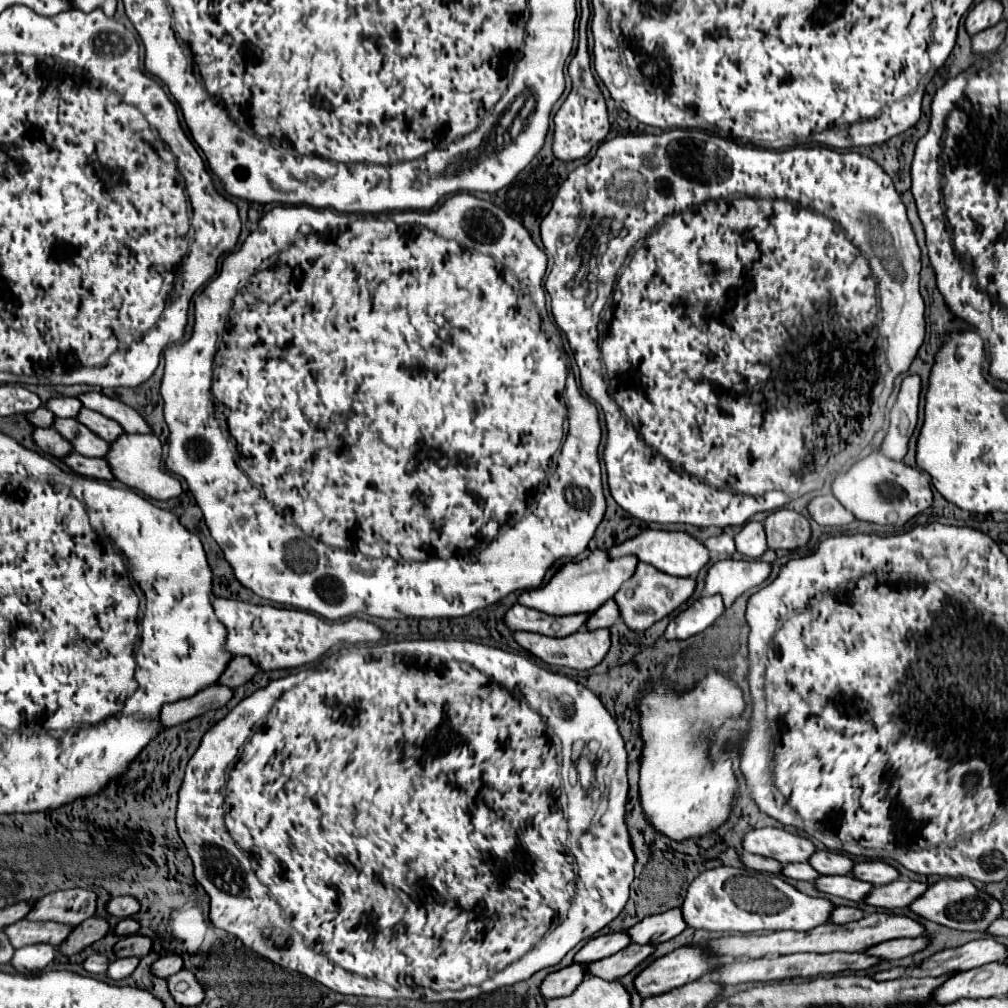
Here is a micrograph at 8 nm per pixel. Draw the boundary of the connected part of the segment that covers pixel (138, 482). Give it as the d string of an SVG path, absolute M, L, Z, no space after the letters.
M121 434L121 438L109 444L109 454L105 454L115 480L121 484L143 492L153 500L169 500L181 494L181 482L167 474L161 464L161 442L155 434Z

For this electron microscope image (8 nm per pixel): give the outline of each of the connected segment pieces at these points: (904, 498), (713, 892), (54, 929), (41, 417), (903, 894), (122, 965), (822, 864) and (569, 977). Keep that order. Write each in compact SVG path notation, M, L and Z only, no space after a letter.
M871 452L869 456L851 464L849 470L837 474L831 482L831 494L857 520L875 522L881 526L903 526L909 518L923 512L933 502L929 476L925 472L909 468L903 462L889 460L881 452Z
M713 868L699 874L681 906L685 924L709 932L777 932L777 930L811 930L829 920L833 904L825 898L811 898L797 892L779 876L747 868Z
M19 920L11 926L5 928L5 934L9 936L11 946L19 950L21 946L31 946L31 944L53 944L59 946L71 932L71 926L63 926L57 922L29 922L29 920Z
M37 408L33 410L33 414L25 414L27 420L33 424L33 426L39 426L39 428L51 428L53 426L53 414L47 410L47 408Z
M895 880L885 886L875 886L871 894L863 898L863 902L875 908L885 908L885 910L907 908L913 900L917 900L925 892L925 888L927 884L921 884L921 882Z
M117 958L115 962L109 964L107 976L111 980L123 980L137 968L137 964L139 964L139 958Z
M819 850L807 860L819 874L849 874L853 868L853 862L845 854Z
M571 964L563 970L551 972L549 976L545 976L545 980L539 986L541 996L545 1000L551 1000L551 998L561 998L561 996L573 994L573 990L585 978L585 968L587 968L585 964Z

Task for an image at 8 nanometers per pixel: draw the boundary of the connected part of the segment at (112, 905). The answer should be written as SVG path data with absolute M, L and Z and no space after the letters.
M117 896L109 900L105 910L117 918L129 918L139 912L139 902L133 896Z

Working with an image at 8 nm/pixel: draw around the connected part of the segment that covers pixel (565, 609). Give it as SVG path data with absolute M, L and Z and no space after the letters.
M595 550L591 556L587 556L581 562L565 564L549 580L547 586L535 588L533 592L521 592L517 602L527 606L527 608L551 614L551 616L569 616L569 614L593 612L599 606L603 606L609 598L613 598L613 594L621 588L621 584L633 576L635 566L637 566L637 558L633 558L633 556L609 560L605 550Z

